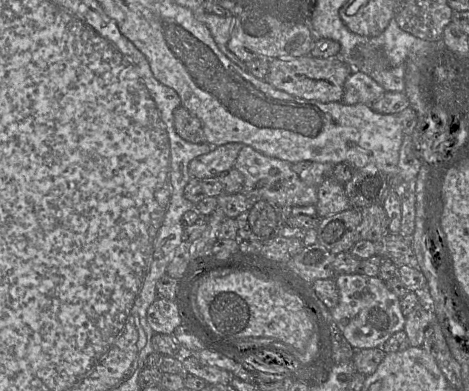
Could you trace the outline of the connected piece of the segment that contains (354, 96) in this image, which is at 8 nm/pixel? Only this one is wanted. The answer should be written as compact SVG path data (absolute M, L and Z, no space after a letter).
M353 70L344 83L342 102L345 104L363 103L370 105L386 91L367 74Z

